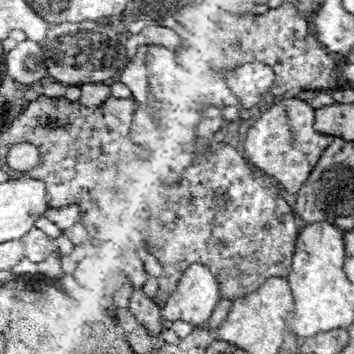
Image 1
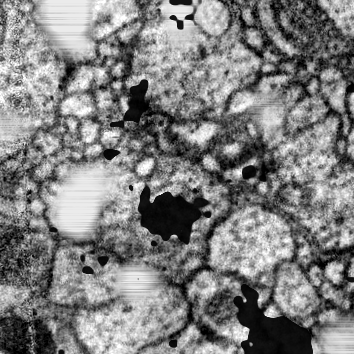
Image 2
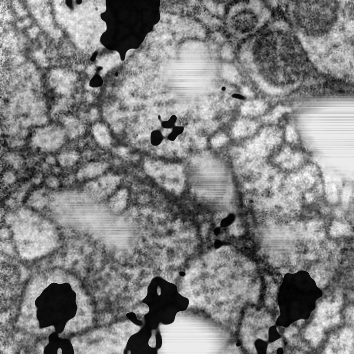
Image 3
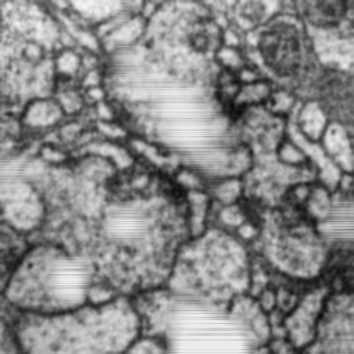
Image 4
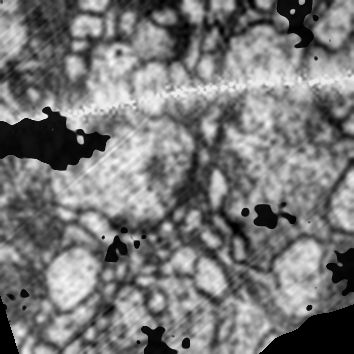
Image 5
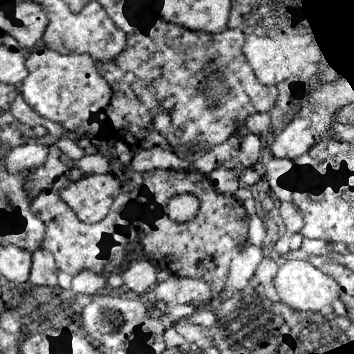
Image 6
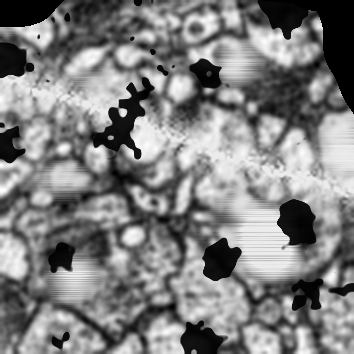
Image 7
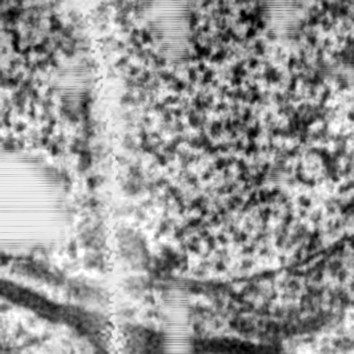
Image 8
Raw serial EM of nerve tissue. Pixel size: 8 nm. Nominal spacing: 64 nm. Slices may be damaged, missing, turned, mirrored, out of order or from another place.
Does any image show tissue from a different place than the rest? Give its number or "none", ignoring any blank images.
8

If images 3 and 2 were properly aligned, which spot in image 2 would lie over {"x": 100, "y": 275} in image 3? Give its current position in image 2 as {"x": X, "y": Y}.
{"x": 129, "y": 242}

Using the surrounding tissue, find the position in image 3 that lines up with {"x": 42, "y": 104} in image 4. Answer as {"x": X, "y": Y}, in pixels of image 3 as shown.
{"x": 39, "y": 130}

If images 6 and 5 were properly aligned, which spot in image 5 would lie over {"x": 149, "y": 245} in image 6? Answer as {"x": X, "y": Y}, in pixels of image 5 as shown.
{"x": 122, "y": 130}

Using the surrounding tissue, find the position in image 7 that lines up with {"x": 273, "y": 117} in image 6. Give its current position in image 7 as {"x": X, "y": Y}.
{"x": 28, "y": 201}

